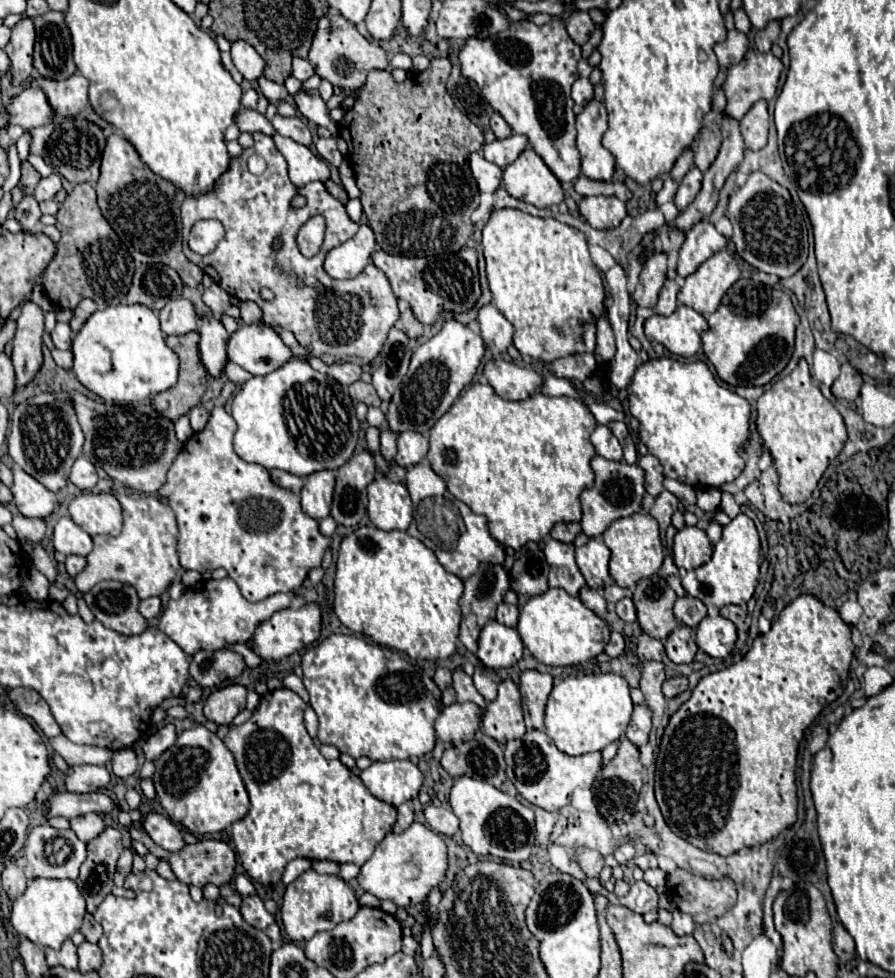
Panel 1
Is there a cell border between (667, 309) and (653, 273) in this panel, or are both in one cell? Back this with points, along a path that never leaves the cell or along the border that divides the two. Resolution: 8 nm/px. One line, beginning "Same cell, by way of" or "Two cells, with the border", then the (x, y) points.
Two cells, with the border (653, 309), (654, 306), (656, 306), (657, 304), (660, 290), (662, 289), (662, 286), (664, 285), (664, 282), (667, 279)

